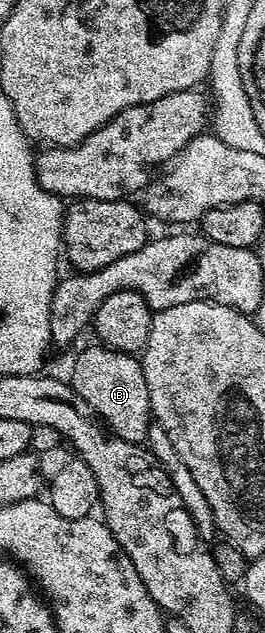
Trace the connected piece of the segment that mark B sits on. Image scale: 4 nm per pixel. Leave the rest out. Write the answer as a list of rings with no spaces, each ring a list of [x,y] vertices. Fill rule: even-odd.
[[[105,346],[86,348],[74,364],[72,387],[88,406],[124,442],[142,444],[152,423],[148,382],[144,378],[141,359],[128,352],[117,352]]]

